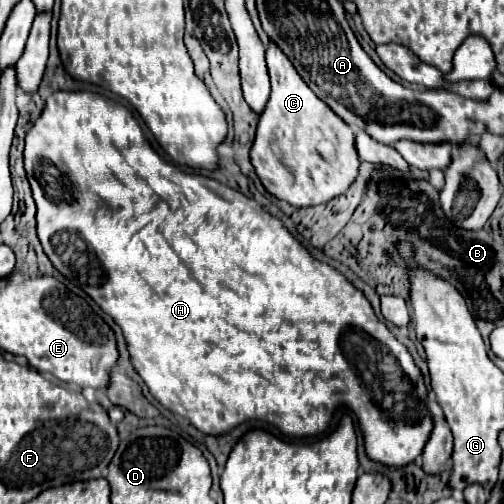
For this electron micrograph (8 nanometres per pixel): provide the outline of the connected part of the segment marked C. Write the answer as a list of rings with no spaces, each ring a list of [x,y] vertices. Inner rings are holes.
[[[274,44],[266,50],[266,64],[272,94],[268,106],[260,114],[256,140],[250,152],[252,166],[264,188],[294,206],[316,206],[344,194],[360,166],[350,126],[306,86],[290,60]]]

